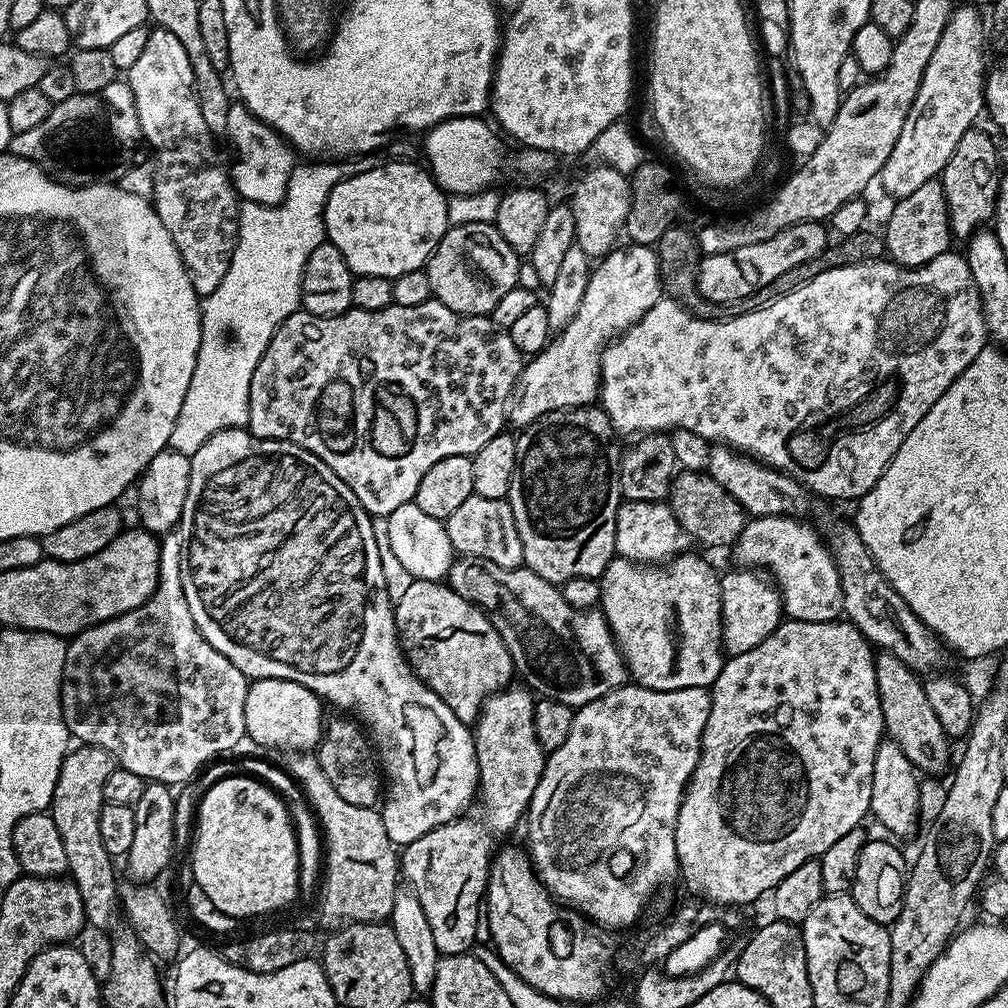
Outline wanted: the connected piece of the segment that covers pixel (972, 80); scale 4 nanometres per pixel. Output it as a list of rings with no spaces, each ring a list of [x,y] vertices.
[[[968,4],[953,7],[950,22],[946,22],[946,30],[942,30],[942,38],[938,38],[938,46],[926,62],[926,74],[922,74],[914,106],[902,122],[902,134],[898,134],[898,142],[894,142],[894,150],[890,150],[890,158],[886,158],[878,177],[878,184],[892,198],[901,200],[906,194],[914,194],[918,186],[937,179],[944,171],[962,134],[973,128],[980,112],[982,116],[985,111],[985,79],[984,20],[979,10]]]

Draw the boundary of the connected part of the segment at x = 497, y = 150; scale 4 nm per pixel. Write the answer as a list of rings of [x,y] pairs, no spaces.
[[[459,116],[458,118],[443,120],[442,123],[435,124],[423,133],[423,159],[428,159],[426,167],[431,172],[432,177],[436,179],[437,186],[443,188],[445,193],[453,196],[470,195],[484,189],[491,189],[496,184],[494,182],[499,178],[500,167],[504,164],[504,148],[500,145],[499,138],[496,137],[497,129],[491,123],[488,125],[486,121],[487,119],[478,116]]]

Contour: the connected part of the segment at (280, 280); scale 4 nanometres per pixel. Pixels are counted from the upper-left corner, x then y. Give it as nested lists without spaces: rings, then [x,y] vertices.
[[[320,158],[315,162],[297,163],[290,174],[290,182],[284,189],[281,204],[241,203],[238,208],[240,229],[236,231],[236,249],[230,258],[230,270],[226,278],[218,285],[214,294],[203,297],[200,306],[200,345],[198,358],[194,362],[194,375],[190,377],[190,386],[186,389],[186,399],[182,401],[182,410],[178,410],[178,422],[174,422],[174,434],[170,434],[170,445],[182,454],[193,457],[203,448],[214,434],[229,430],[240,430],[248,423],[248,403],[250,402],[250,378],[266,350],[270,338],[278,326],[290,314],[301,307],[300,287],[307,260],[326,240],[324,230],[324,207],[330,190],[346,176],[361,171],[362,164],[356,158]]]

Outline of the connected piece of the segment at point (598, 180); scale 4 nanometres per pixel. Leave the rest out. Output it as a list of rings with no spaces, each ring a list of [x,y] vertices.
[[[595,166],[584,172],[572,188],[570,203],[574,210],[576,244],[589,258],[603,258],[617,247],[624,231],[626,214],[630,214],[630,180],[618,170]]]

